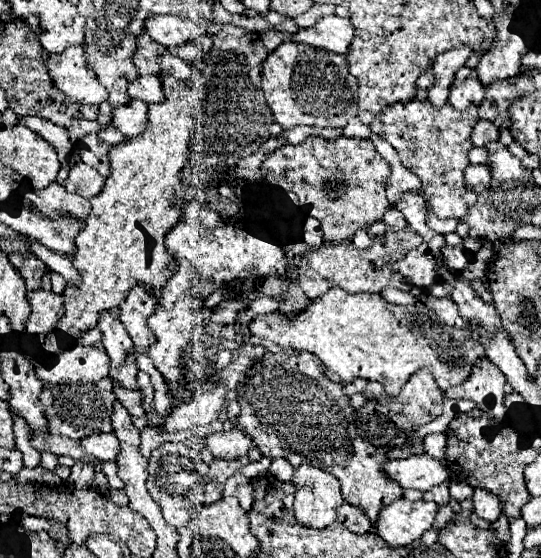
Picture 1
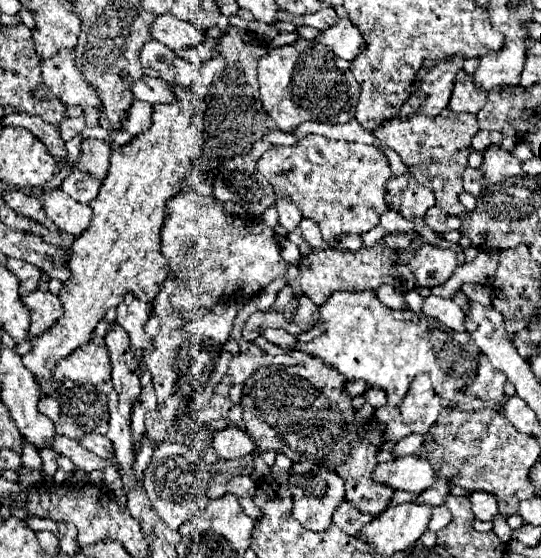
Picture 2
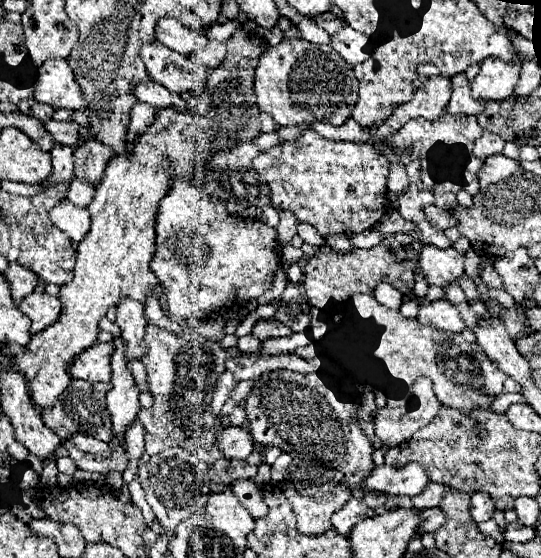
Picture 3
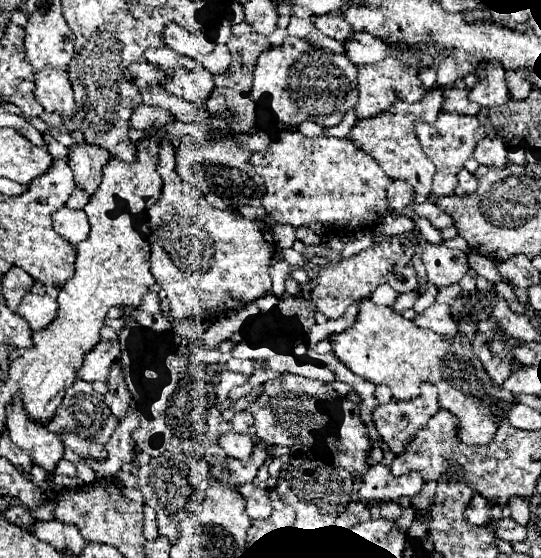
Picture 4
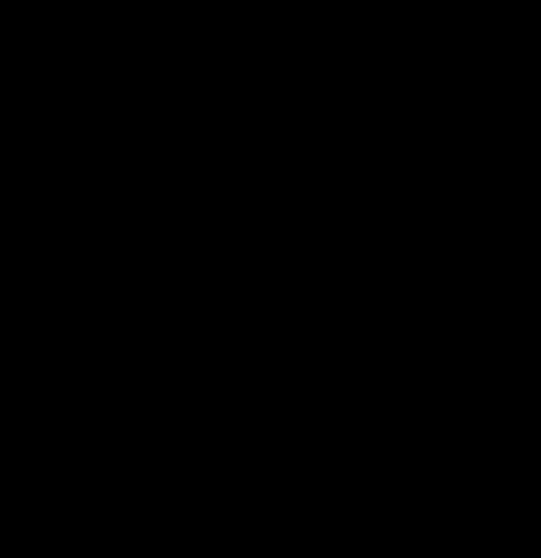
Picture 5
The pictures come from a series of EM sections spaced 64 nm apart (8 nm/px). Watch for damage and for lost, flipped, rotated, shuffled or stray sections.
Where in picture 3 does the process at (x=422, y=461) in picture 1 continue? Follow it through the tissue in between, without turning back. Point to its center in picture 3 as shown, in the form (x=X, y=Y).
(x=411, y=480)

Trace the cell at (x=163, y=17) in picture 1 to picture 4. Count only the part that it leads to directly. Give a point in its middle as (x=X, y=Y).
(x=196, y=45)

